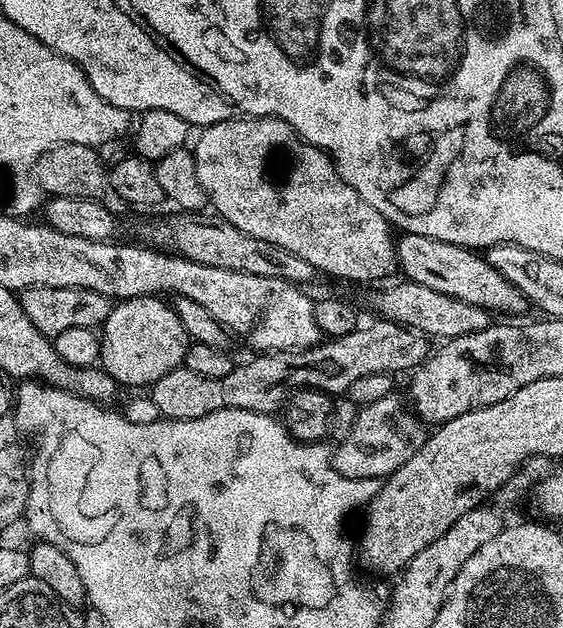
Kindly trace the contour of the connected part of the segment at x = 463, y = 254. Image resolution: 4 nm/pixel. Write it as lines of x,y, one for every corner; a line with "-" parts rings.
402,232
394,245
397,267
402,268
402,276
420,286
429,286
439,294
448,294
448,298
460,298
460,302
469,302
472,306
485,308
491,314
507,312
507,317
518,318
528,301
500,270
496,270
477,251
440,242
440,238
428,238
424,234

